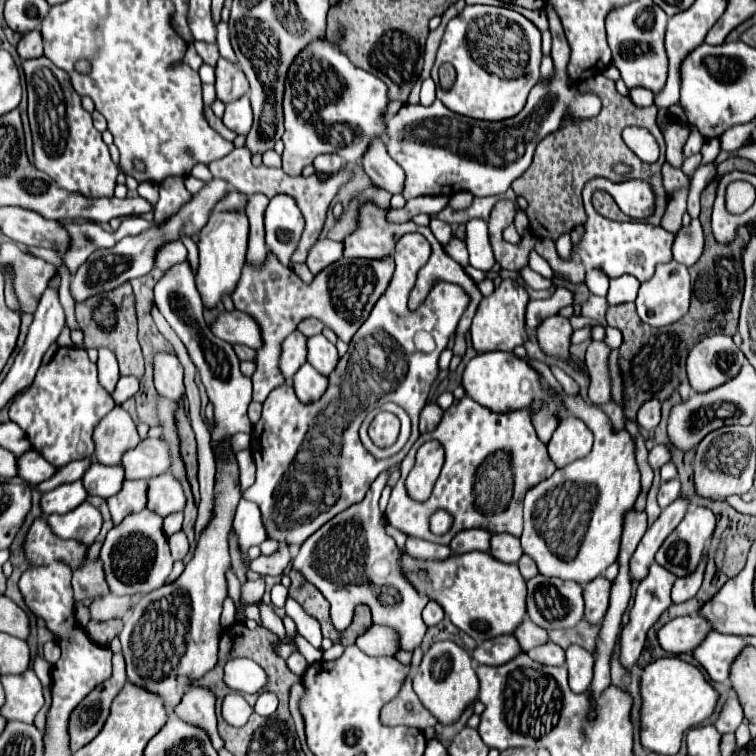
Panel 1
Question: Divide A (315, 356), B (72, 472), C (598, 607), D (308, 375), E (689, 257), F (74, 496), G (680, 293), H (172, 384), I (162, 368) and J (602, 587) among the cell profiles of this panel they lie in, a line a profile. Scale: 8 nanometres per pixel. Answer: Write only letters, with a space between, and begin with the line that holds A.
A
B
C J
D
E
F
G
H I

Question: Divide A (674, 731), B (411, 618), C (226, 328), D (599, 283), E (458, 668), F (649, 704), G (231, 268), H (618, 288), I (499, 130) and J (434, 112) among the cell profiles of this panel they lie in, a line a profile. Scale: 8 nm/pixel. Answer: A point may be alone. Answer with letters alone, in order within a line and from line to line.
A F
B
C
D
E
G
H
I J

